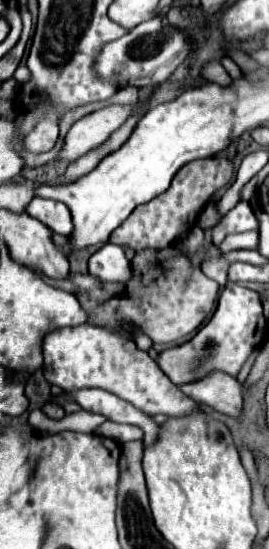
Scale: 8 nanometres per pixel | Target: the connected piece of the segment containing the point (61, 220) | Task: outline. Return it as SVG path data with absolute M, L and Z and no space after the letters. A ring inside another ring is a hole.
M32 198L32 202L26 206L26 214L34 216L36 220L44 222L52 232L70 236L74 230L72 216L66 204L58 200L46 200L46 198Z

